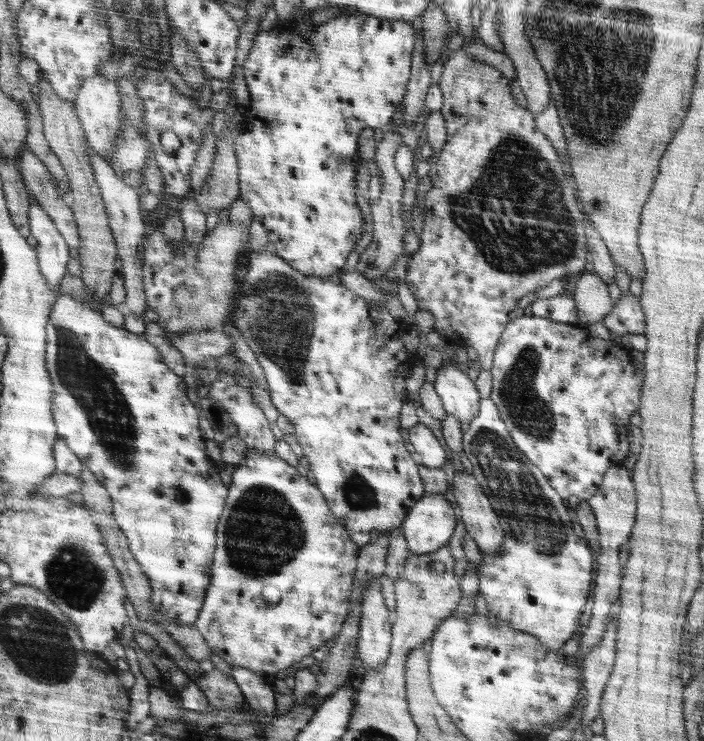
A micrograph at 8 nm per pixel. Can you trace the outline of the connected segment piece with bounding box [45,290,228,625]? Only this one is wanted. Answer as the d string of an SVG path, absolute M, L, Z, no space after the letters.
M61 290L55 307L50 313L48 324L46 324L46 334L45 359L48 376L52 381L52 412L57 436L65 440L65 444L82 460L82 464L86 465L90 472L93 472L93 475L108 489L109 495L112 497L115 521L121 530L126 532L129 549L134 554L134 558L142 564L142 570L149 578L152 587L152 593L150 593L152 606L156 607L156 610L170 622L176 622L176 624L184 622L184 625L190 625L190 622L194 622L200 615L207 588L210 586L210 566L212 566L212 554L214 554L214 546L216 546L218 514L222 514L228 488L220 480L218 468L204 452L204 440L200 440L200 438L204 438L204 434L198 424L198 412L194 410L194 404L186 398L187 386L182 382L180 376L174 374L166 364L160 362L160 354L158 354L156 346L146 342L144 334L131 333L123 326L116 327L104 321L101 311L88 308L82 301L74 300L72 296Z

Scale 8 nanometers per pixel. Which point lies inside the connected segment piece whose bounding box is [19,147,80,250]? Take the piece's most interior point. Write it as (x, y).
(40, 184)

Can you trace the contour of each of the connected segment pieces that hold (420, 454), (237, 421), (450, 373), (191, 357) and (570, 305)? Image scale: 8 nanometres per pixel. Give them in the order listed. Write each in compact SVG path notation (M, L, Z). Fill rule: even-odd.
M421 423L414 428L410 428L409 438L410 444L413 444L416 450L414 460L417 460L418 464L427 467L446 468L446 450L440 445L436 436L428 427L422 426Z
M218 373L218 379L211 384L208 398L228 412L237 428L237 435L248 449L263 453L276 452L276 438L270 432L268 420L262 409L252 400L252 390L240 390L240 385L230 374Z
M454 362L445 363L437 369L433 385L444 410L460 422L468 423L477 415L481 398L467 369Z
M222 329L189 333L166 333L166 338L183 356L189 367L195 367L205 358L226 355L233 350L232 339Z
M561 293L550 298L537 298L530 308L534 316L546 317L561 323L575 324L579 320L575 300L570 293Z

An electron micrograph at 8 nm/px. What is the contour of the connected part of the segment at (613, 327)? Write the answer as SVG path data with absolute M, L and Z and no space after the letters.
M630 291L622 293L613 310L601 320L612 335L645 334L646 318L639 298Z

